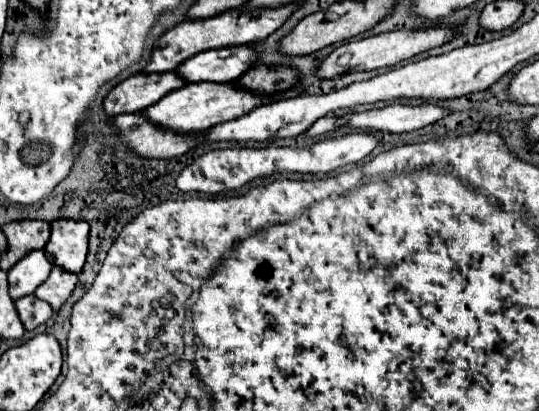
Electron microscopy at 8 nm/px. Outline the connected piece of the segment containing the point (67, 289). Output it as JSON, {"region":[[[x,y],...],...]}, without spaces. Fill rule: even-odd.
{"region":[[[53,267],[49,279],[47,279],[43,285],[37,287],[35,295],[37,295],[41,301],[49,303],[49,305],[53,307],[53,311],[59,311],[61,305],[63,305],[63,303],[69,299],[69,295],[73,293],[75,285],[77,285],[77,275],[73,275],[73,273],[69,273],[69,271],[61,271],[59,267]]]}

